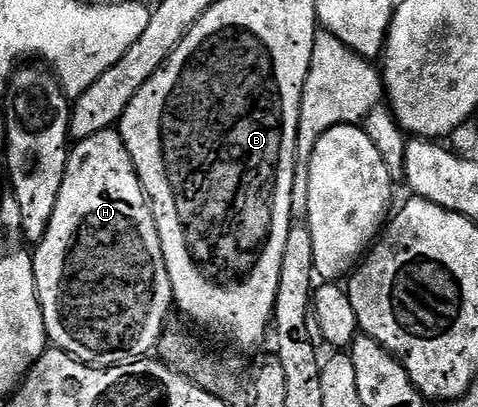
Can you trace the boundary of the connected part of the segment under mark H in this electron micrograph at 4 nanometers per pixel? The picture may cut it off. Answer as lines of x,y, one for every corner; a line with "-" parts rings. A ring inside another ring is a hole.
119,130
94,133
94,137
81,139
75,146
68,152
66,177
62,177
62,189
58,189
58,205
54,205
54,217
50,217
50,225
45,235
34,247
32,259
37,297
40,299
42,317
45,319
45,333
53,348
62,350
67,355
73,355
75,359
91,367
117,367
123,363
151,356
157,350
160,336
166,330
164,322
168,319
168,310
173,310
174,307
172,286
166,269
166,261
162,257
162,245
152,216
152,209
148,205
148,197
144,193
140,179
136,176
132,158

